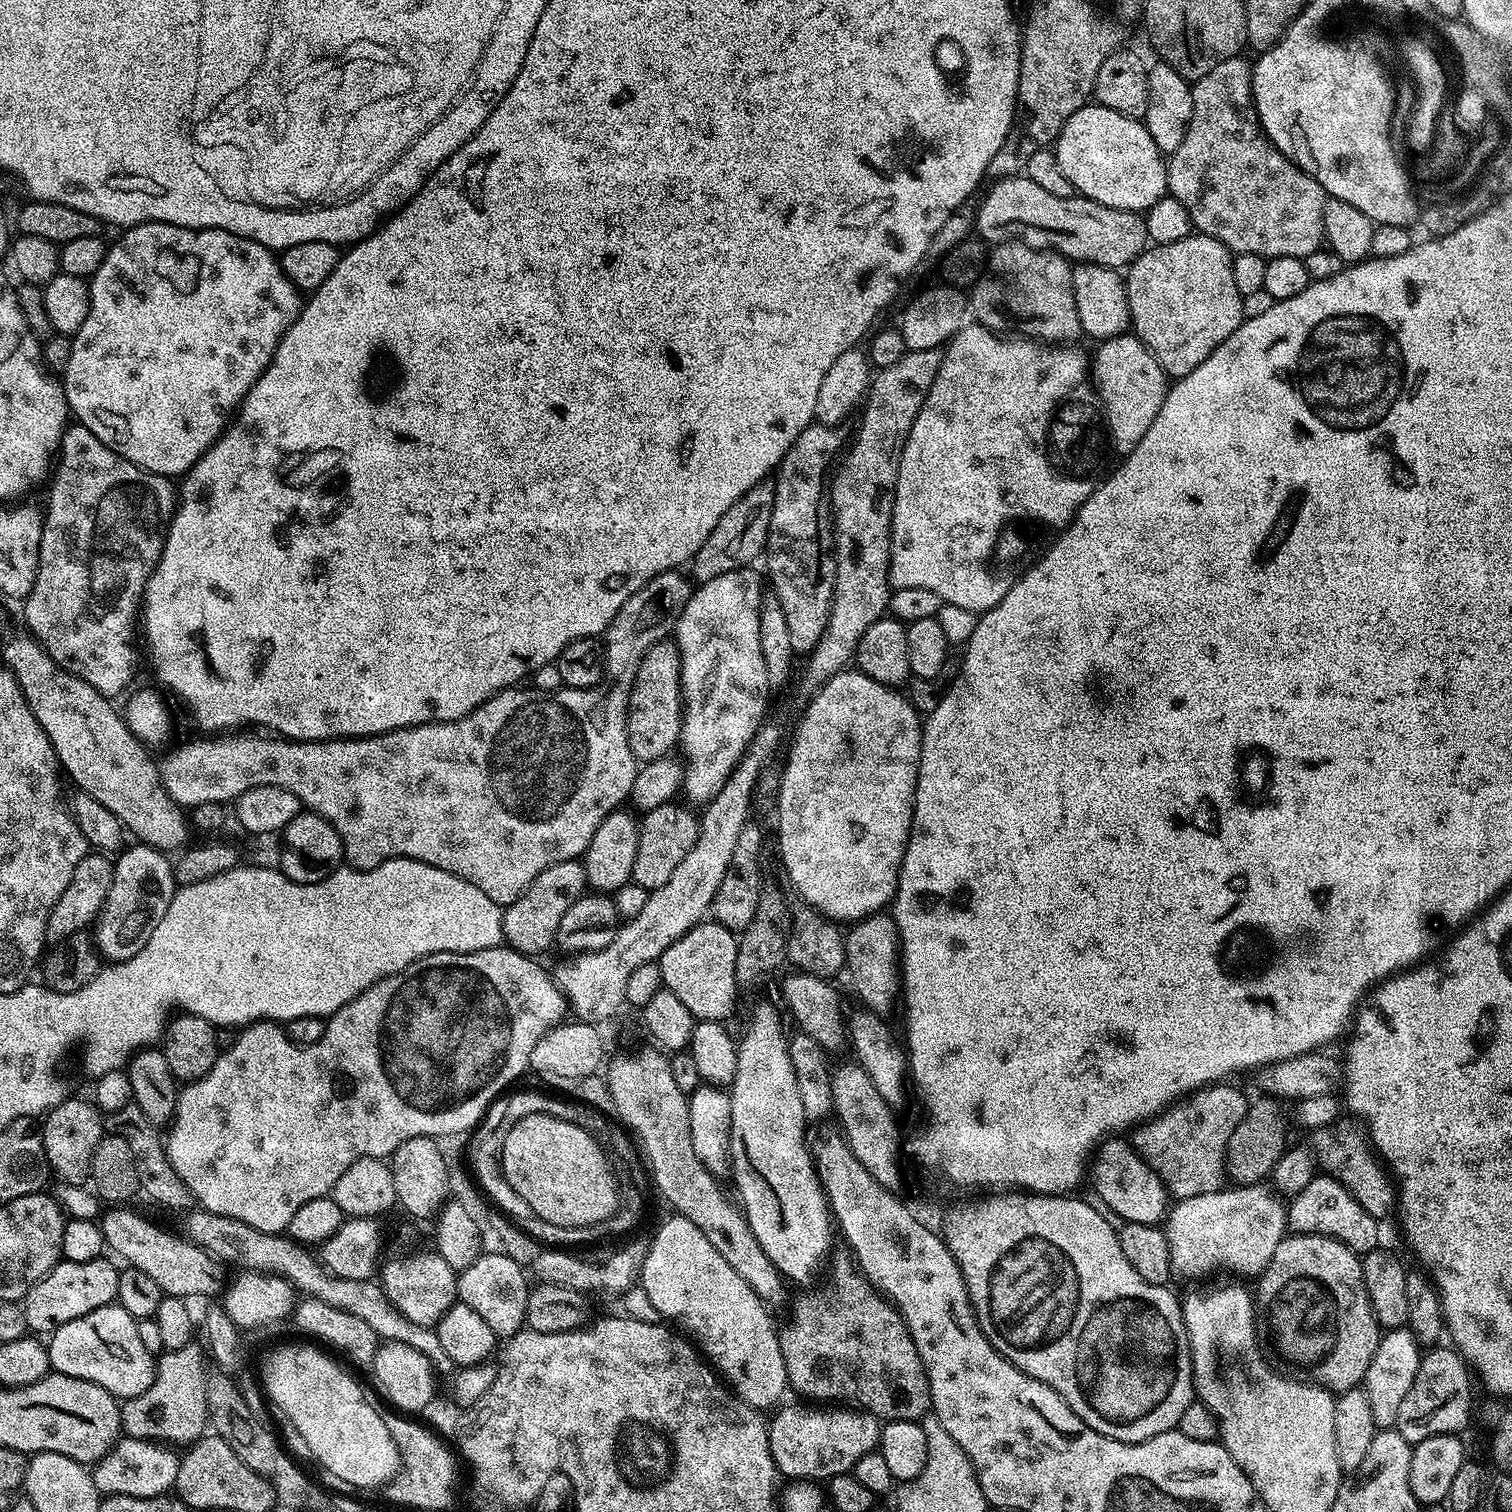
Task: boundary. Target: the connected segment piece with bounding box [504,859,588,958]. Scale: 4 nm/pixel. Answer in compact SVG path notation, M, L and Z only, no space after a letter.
M579 859L558 862L534 882L513 904L504 908L504 935L507 947L514 948L518 952L533 958L539 957L539 952L544 952L548 947L556 944L558 926L562 926L562 918L566 915L566 910L570 910L572 902L585 895L588 888L588 879L583 863Z

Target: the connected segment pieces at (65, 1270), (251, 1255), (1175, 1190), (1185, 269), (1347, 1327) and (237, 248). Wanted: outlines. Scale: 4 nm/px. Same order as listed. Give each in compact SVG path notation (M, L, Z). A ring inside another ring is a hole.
M108 1258L90 1262L61 1259L24 1295L22 1303L29 1329L36 1334L51 1334L58 1326L113 1303L118 1294L119 1277L117 1265L112 1265Z
M203 1210L189 1211L187 1216L188 1230L193 1236L191 1239L210 1256L219 1261L225 1260L228 1264L237 1264L237 1269L240 1270L282 1276L297 1293L362 1318L362 1322L366 1322L366 1326L370 1326L370 1330L374 1330L374 1334L381 1341L406 1342L406 1346L414 1346L414 1350L421 1352L433 1366L449 1363L446 1350L442 1350L442 1342L438 1342L436 1331L426 1326L418 1326L418 1322L410 1322L410 1318L406 1318L406 1314L402 1314L386 1298L384 1289L375 1279L338 1279L329 1274L315 1255L308 1254L307 1247L297 1244L287 1235L254 1230L254 1226L246 1226L244 1222Z
M1217 1082L1209 1087L1193 1092L1183 1102L1174 1104L1162 1112L1160 1116L1150 1120L1140 1131L1135 1133L1134 1147L1148 1165L1160 1176L1160 1181L1176 1200L1194 1198L1198 1194L1219 1192L1226 1184L1226 1161L1228 1159L1228 1143L1234 1130L1238 1130L1238 1122L1246 1118L1249 1097L1244 1097L1232 1082Z
M1193 234L1182 238L1182 242L1145 248L1127 269L1131 331L1148 347L1150 354L1154 354L1165 376L1179 378L1202 366L1202 362L1206 362L1206 358L1210 358L1210 354L1214 354L1214 350L1218 350L1218 346L1222 346L1222 342L1226 342L1226 338L1230 338L1230 334L1234 334L1234 330L1244 323L1244 298L1238 286L1234 286L1232 258L1233 253L1222 242L1209 236Z
M1288 1234L1258 1280L1259 1307L1268 1315L1277 1350L1290 1363L1312 1372L1311 1379L1333 1394L1363 1385L1382 1329L1368 1301L1361 1257L1329 1236Z
M135 224L134 227L127 229L123 235L124 237L116 245L113 243L109 247L108 252L104 256L102 266L98 266L96 273L90 277L88 285L88 289L90 290L90 314L86 314L86 322L82 322L82 326L78 329L75 336L71 337L72 349L70 350L70 362L66 362L66 370L62 373L64 396L68 399L68 407L71 415L75 417L79 424L86 426L86 430L90 430L90 434L94 434L94 438L98 438L106 446L110 446L110 450L114 450L122 458L134 462L139 468L144 468L148 472L169 478L180 478L199 462L202 454L210 445L216 443L216 439L228 427L230 417L239 409L240 403L244 401L244 395L256 385L258 378L266 370L266 366L272 363L274 354L280 345L280 339L284 337L286 330L290 330L290 326L298 318L302 307L302 296L296 287L286 278L284 271L280 269L280 261L274 255L273 249L262 246L253 240L247 240L241 236L230 234L221 228L183 228L182 226L174 226L173 224Z

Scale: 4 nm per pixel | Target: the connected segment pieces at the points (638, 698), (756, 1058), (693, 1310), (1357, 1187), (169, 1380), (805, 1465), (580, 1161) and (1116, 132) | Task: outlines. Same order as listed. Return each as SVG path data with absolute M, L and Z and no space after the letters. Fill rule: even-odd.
M669 638L667 640L660 640L648 651L646 658L642 658L642 666L638 670L636 675L636 681L632 687L632 693L628 699L628 745L630 750L634 754L634 758L637 762L647 762L650 760L660 760L662 757L669 755L673 750L672 747L677 747L678 741L682 736L682 729L684 726L684 693L682 691L682 685L680 683L680 647L676 645L675 639Z
M760 1008L756 1012L756 1017L752 1020L752 1026L748 1030L744 1041L741 1039L738 1044L736 1057L738 1058L738 1066L736 1067L736 1077L732 1079L730 1085L730 1122L732 1123L732 1155L730 1157L730 1180L736 1183L736 1192L740 1195L738 1199L739 1207L742 1209L744 1216L748 1220L750 1230L754 1234L754 1238L758 1238L758 1246L762 1246L762 1250L766 1250L766 1258L770 1258L770 1262L774 1262L774 1266L785 1281L796 1284L808 1284L816 1276L816 1271L820 1267L825 1267L826 1261L829 1259L829 1253L834 1245L834 1220L830 1215L828 1200L824 1197L824 1188L820 1185L820 1179L816 1173L816 1166L812 1162L812 1149L810 1147L809 1137L804 1136L804 1120L806 1121L806 1113L802 1106L802 1094L798 1094L798 1078L794 1078L794 1066L790 1062L790 1054L788 1053L789 1037L784 1036L784 1024L780 1021L780 1012L776 1008Z
M672 1214L669 1220L661 1222L656 1233L651 1233L638 1284L646 1290L646 1298L650 1298L657 1317L665 1321L676 1320L677 1329L685 1328L680 1330L691 1337L707 1363L744 1403L754 1409L765 1410L774 1405L777 1407L782 1402L784 1391L788 1392L790 1387L784 1352L779 1345L778 1328L776 1324L772 1325L769 1305L760 1300L758 1294L754 1294L754 1290L750 1290L750 1286L738 1278L738 1274L734 1274L734 1266L730 1266L730 1262L726 1262L726 1258L722 1258L714 1246L710 1246L710 1238L706 1238L706 1234L702 1234L694 1222L685 1216Z
M1341 1118L1326 1128L1315 1129L1314 1136L1317 1165L1327 1175L1342 1182L1342 1186L1346 1186L1346 1190L1358 1202L1358 1206L1366 1210L1366 1214L1370 1214L1378 1222L1383 1221L1383 1216L1390 1215L1392 1207L1395 1209L1398 1204L1398 1188L1385 1165L1374 1155L1369 1129L1359 1119Z
M189 1342L183 1344L178 1350L165 1350L159 1353L156 1360L156 1380L150 1386L150 1390L146 1390L137 1396L127 1397L120 1404L120 1427L124 1436L133 1436L139 1440L173 1442L178 1446L184 1443L184 1446L186 1446L205 1435L206 1429L210 1424L208 1419L210 1375L208 1376L207 1370L204 1369L206 1352L203 1347L201 1348L196 1345L196 1342Z
M808 1402L781 1407L776 1417L768 1424L770 1454L776 1463L776 1471L781 1477L793 1476L793 1481L827 1482L833 1476L851 1473L852 1467L862 1458L862 1454L877 1451L880 1442L881 1421L869 1412L857 1410L852 1406L813 1406Z
M529 1114L514 1124L506 1134L506 1142L500 1151L500 1170L506 1178L506 1182L518 1194L518 1198L522 1198L522 1202L526 1202L526 1206L530 1206L530 1210L534 1210L536 1219L545 1220L554 1226L566 1226L567 1228L570 1226L590 1226L588 1220L600 1220L600 1216L608 1216L608 1212L612 1212L612 1204L616 1204L616 1192L612 1192L612 1180L617 1173L614 1171L609 1157L600 1148L599 1142L595 1141L590 1134L579 1128L577 1124L571 1124L562 1118L554 1118L546 1114Z
M1095 102L1085 104L1077 112L1070 114L1070 118L1062 126L1054 151L1058 158L1058 166L1062 166L1062 174L1070 178L1077 193L1107 208L1143 214L1168 192L1165 153L1161 152L1158 146L1154 146L1154 138L1150 138L1148 127L1143 122L1126 114L1118 114L1118 110L1103 108Z

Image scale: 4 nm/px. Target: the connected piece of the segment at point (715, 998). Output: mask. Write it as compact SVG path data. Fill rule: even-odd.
M715 922L695 924L671 944L659 958L664 987L670 989L697 1021L727 1021L736 1004L736 945L737 937L726 926Z

